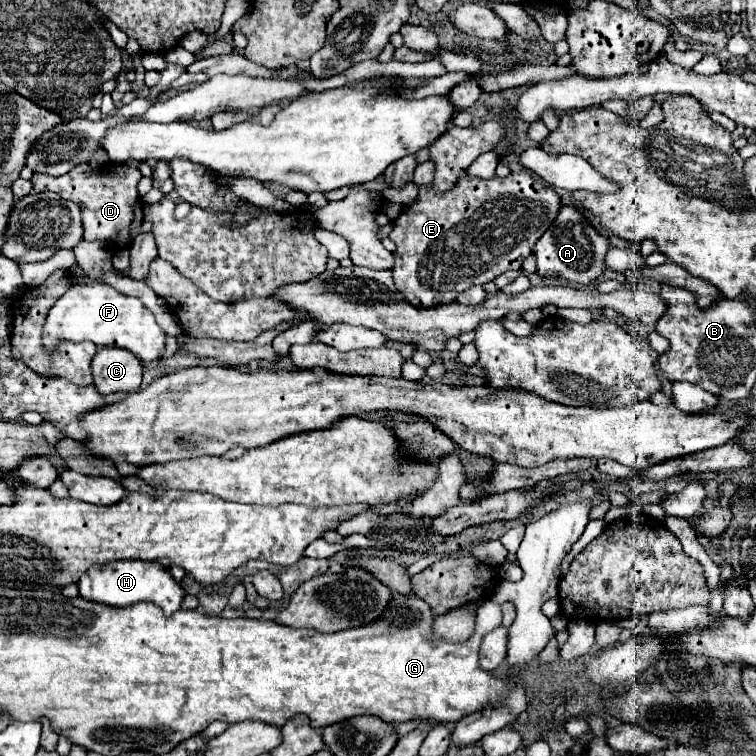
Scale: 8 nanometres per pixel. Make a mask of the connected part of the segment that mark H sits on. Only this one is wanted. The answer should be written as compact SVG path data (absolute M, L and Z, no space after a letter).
M120 560L120 562L112 562L112 564L104 566L104 568L94 568L80 578L78 590L84 600L114 606L114 608L126 608L126 606L132 606L138 602L152 602L158 608L162 608L162 612L166 616L180 610L180 602L184 596L182 586L170 576L170 572L166 568L148 564L148 562L140 562L140 560Z

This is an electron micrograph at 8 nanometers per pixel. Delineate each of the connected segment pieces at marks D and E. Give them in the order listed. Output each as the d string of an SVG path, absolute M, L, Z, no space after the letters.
M112 164L108 168L92 170L90 166L76 166L76 170L70 170L64 176L48 176L48 174L34 174L32 186L36 192L56 192L66 200L72 200L80 204L82 220L84 220L84 240L102 240L108 246L120 248L130 246L132 238L140 232L144 222L144 206L140 200L140 194L136 190L142 174L138 168L132 168L128 164Z
M528 170L512 172L506 178L470 178L468 172L460 174L456 184L448 192L428 190L428 184L420 186L418 198L394 220L390 240L396 244L396 264L392 268L394 284L404 300L416 308L450 304L466 288L486 284L506 270L522 266L524 258L532 254L536 240L548 230L560 210L560 196Z

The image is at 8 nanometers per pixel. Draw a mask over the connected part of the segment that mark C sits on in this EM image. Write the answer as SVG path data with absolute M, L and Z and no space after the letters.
M100 348L92 358L94 386L100 394L138 390L142 370L142 362L124 348Z

